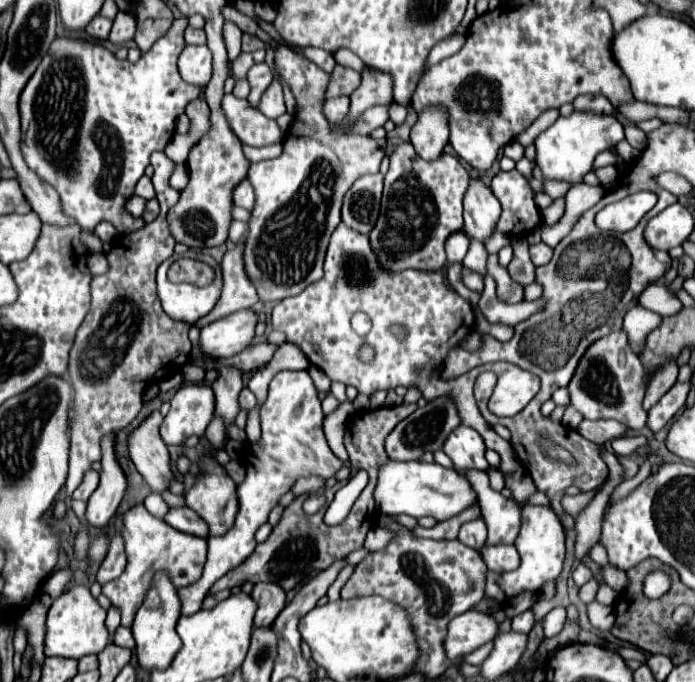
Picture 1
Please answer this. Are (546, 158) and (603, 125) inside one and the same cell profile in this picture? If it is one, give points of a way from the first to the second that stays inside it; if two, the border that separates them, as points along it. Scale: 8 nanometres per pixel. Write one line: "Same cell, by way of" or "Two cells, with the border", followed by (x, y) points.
Same cell, by way of (569, 154)

